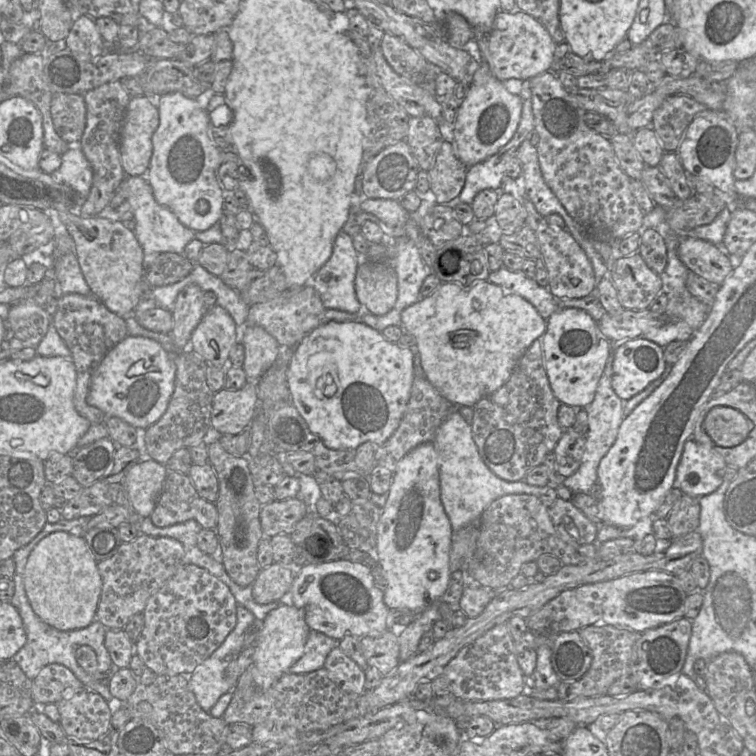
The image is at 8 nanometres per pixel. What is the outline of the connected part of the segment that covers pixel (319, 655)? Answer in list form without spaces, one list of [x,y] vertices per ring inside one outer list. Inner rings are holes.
[[[310,631],[303,656],[293,664],[289,672],[308,674],[321,668],[331,650],[338,646],[338,641],[317,631]]]

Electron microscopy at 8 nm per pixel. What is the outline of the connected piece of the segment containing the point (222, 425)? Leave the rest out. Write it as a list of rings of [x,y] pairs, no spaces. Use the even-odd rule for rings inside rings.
[[[247,382],[239,390],[222,388],[214,393],[211,424],[222,435],[236,435],[249,428],[257,408],[257,387]]]

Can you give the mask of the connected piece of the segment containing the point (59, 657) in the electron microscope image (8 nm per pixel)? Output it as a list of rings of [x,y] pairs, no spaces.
[[[80,517],[73,520],[61,519],[57,523],[46,523],[43,529],[25,546],[18,549],[14,555],[13,559],[16,563],[16,572],[13,576],[13,581],[15,584],[15,592],[10,603],[17,609],[19,612],[25,631],[27,633],[27,642],[26,644],[13,656],[12,660],[15,661],[20,668],[23,670],[25,675],[33,680],[43,667],[48,664],[58,663],[68,669],[70,669],[76,678],[85,686],[86,689],[97,692],[100,694],[108,703],[116,704],[115,698],[111,695],[109,687],[106,681],[99,681],[93,679],[93,677],[88,674],[83,668],[77,663],[76,660],[76,651],[81,646],[91,647],[97,657],[98,670],[102,674],[107,674],[107,680],[110,677],[110,670],[112,667],[112,660],[110,655],[105,647],[105,634],[108,629],[99,622],[94,620],[88,627],[78,630],[71,631],[59,631],[45,622],[43,622],[33,611],[29,600],[26,595],[25,586],[24,586],[24,571],[25,566],[28,560],[29,555],[31,554],[34,547],[46,536],[54,532],[63,531],[70,532],[73,535],[81,535],[84,537],[83,527],[92,517]]]

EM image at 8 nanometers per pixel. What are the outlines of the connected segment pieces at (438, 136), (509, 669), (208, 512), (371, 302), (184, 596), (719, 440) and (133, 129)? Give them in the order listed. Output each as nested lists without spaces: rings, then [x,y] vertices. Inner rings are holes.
[[[425,115],[410,117],[409,131],[405,140],[420,170],[429,171],[440,152],[444,135],[437,121]]]
[[[507,623],[494,626],[465,646],[446,666],[443,676],[457,700],[494,701],[516,698],[527,692],[527,678],[515,654],[515,642]]]
[[[168,470],[149,518],[156,527],[168,527],[191,519],[205,529],[216,530],[218,524],[216,505],[199,496],[188,475],[173,470]]]
[[[362,261],[355,277],[356,297],[363,311],[382,316],[395,306],[398,279],[386,261]]]
[[[184,564],[148,599],[142,613],[144,626],[134,644],[134,653],[156,676],[189,676],[234,629],[237,606],[221,580],[204,568]]]
[[[715,406],[706,414],[703,429],[721,447],[735,447],[748,436],[747,417],[729,406]]]
[[[147,95],[130,98],[120,134],[120,161],[127,176],[145,177],[153,152],[152,135],[159,124],[158,109]]]

